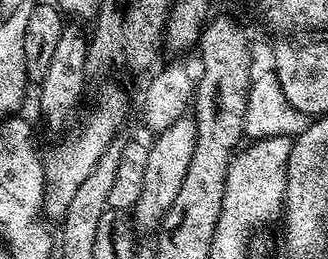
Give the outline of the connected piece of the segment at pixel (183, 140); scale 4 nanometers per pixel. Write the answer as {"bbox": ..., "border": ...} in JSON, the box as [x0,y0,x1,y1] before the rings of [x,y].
{"bbox":[131,117,196,229],"border":[[[189,117],[175,121],[171,129],[156,132],[154,139],[157,140],[148,144],[147,174],[143,176],[143,193],[139,193],[139,201],[131,212],[132,222],[136,226],[137,223],[141,227],[155,227],[154,229],[162,226],[162,220],[183,186],[188,165],[191,163],[192,154],[195,153],[196,137],[196,125]]]}

